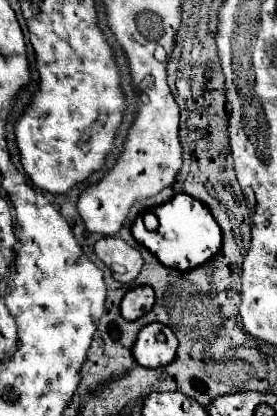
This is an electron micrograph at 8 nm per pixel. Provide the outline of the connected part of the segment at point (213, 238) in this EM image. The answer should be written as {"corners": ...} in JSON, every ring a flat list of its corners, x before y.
{"corners":[[176,193,168,203,158,205,154,213,160,221,160,227,156,231,148,231,142,223,142,217,138,215,138,219,132,225,132,235,140,245,150,249,162,265,178,269,178,271,190,271,198,265,204,265,212,257,216,257,216,253,220,251,222,229,218,227,210,209,202,201,186,193]]}

